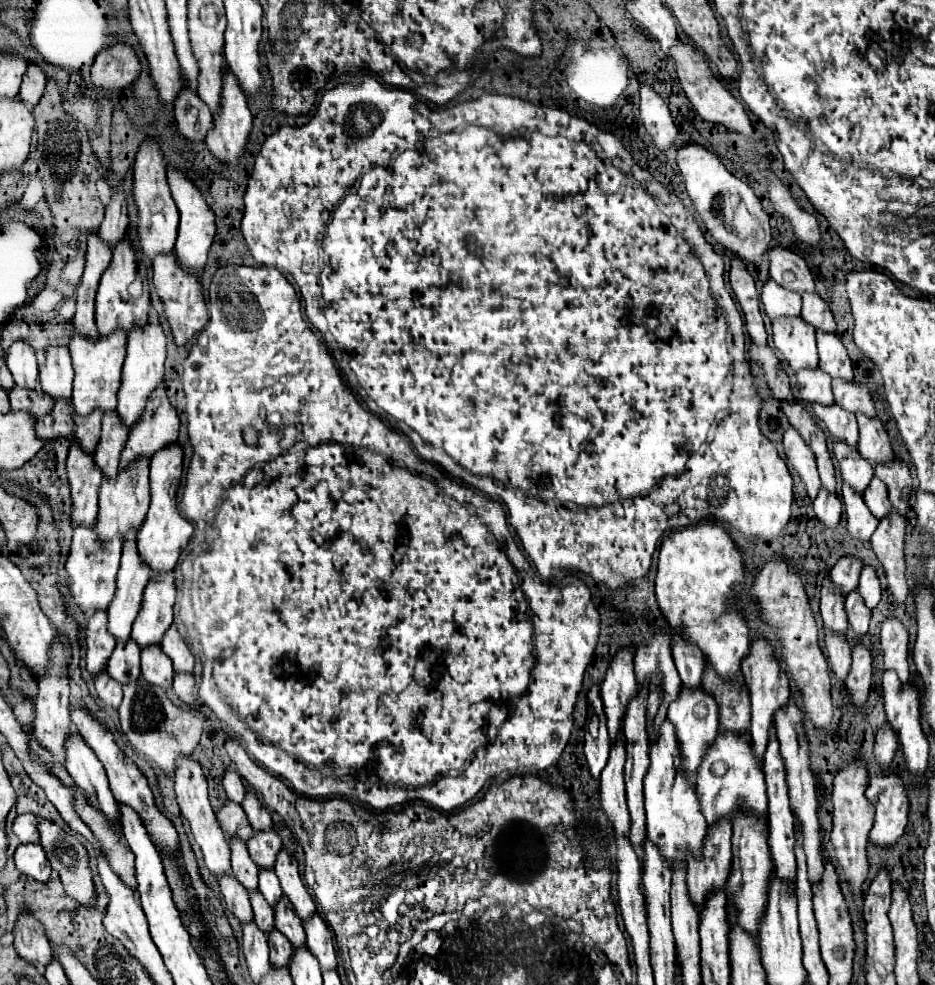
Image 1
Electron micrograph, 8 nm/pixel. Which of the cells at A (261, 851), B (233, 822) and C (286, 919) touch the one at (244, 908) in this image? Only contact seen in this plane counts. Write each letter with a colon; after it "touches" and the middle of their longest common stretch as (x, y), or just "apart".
A: apart
B: apart
C: apart

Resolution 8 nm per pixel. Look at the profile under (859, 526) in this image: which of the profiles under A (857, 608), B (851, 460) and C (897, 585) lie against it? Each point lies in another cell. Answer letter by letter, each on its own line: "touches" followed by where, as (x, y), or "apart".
A: apart
B: touches (851, 490)
C: touches (873, 532)

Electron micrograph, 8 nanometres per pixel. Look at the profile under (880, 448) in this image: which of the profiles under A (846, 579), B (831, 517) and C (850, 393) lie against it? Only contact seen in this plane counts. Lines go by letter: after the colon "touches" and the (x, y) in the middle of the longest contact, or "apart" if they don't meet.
A: apart
B: apart
C: touches (866, 416)

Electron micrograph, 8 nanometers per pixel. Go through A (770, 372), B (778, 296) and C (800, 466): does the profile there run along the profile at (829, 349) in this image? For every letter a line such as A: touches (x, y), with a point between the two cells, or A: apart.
A: apart
B: apart
C: apart

